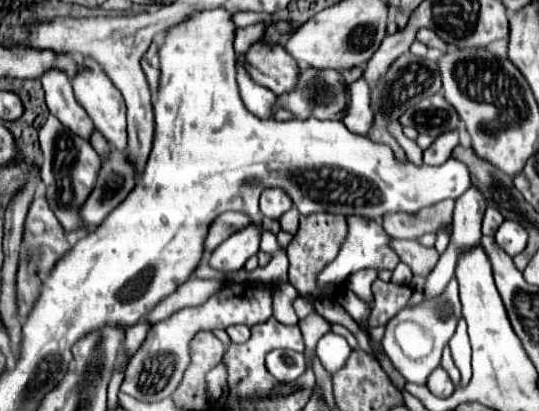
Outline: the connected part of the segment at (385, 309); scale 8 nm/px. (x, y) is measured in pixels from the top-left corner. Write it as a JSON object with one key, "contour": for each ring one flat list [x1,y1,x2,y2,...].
{"contour":[[375,279,373,297,375,297,375,307,371,311,369,325,377,327,377,325,385,325,407,305,411,297,411,289,407,285,393,285,393,283,383,283,381,279]]}

